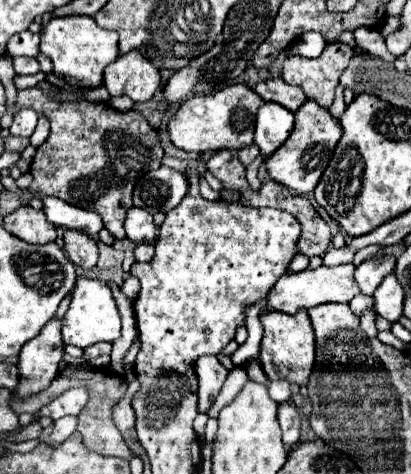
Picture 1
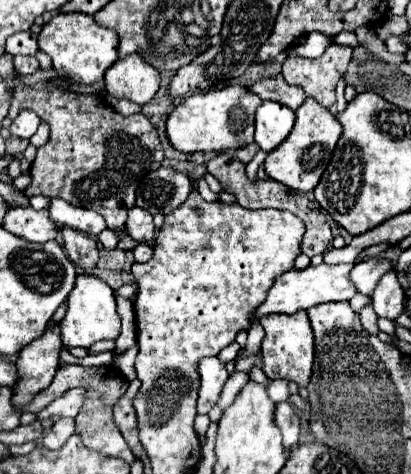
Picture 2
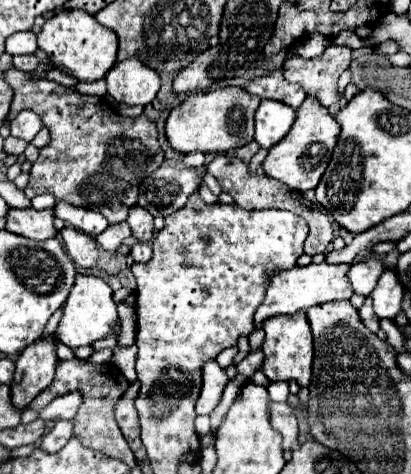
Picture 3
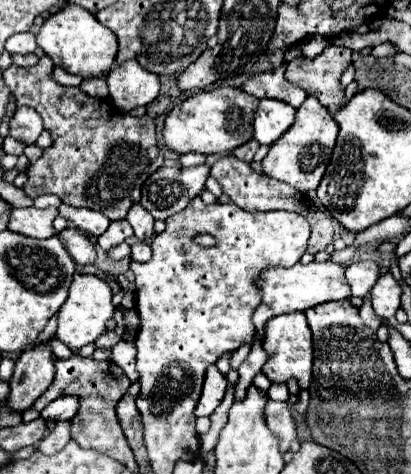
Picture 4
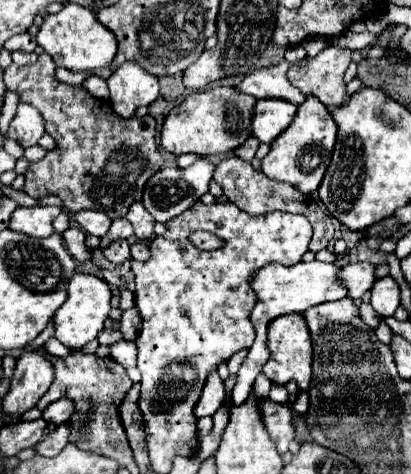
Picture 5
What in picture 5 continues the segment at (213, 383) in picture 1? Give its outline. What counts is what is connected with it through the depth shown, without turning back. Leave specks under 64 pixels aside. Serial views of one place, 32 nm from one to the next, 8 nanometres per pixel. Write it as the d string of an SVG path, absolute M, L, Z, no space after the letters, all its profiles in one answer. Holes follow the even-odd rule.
M212 370L208 374L208 380L204 384L204 390L202 390L202 396L194 408L194 414L196 418L202 418L202 416L212 416L220 406L222 402L226 400L226 392L224 392L224 380L218 376L216 370Z

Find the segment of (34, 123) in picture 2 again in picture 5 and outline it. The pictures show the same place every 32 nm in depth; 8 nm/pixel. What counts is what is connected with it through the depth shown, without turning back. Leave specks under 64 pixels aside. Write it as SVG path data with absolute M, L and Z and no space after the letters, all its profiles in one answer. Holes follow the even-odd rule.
M18 104L18 112L10 122L8 138L28 148L28 146L36 146L42 134L44 134L44 120L40 112L36 112L36 108L32 108L30 104Z

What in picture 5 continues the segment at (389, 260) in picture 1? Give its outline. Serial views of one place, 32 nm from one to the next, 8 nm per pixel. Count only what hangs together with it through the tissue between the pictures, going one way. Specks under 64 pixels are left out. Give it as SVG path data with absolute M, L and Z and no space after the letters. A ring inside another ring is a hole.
M346 262L342 264L340 278L348 288L350 298L362 298L376 282L376 266L370 262Z

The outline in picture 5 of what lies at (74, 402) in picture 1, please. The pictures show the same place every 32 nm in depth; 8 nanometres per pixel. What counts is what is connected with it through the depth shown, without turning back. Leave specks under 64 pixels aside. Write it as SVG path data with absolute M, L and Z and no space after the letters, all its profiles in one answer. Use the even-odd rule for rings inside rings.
M60 398L56 402L52 402L44 412L42 412L42 418L46 422L54 422L54 424L60 424L60 422L68 422L72 412L74 412L74 400L70 398Z

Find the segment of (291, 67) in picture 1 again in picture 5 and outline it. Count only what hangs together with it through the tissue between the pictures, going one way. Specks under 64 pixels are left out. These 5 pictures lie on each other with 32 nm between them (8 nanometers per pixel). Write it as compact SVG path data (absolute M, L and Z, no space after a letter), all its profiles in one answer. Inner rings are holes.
M328 46L314 58L302 58L288 70L288 80L304 94L316 96L324 106L342 106L346 86L342 76L350 64L350 50Z

